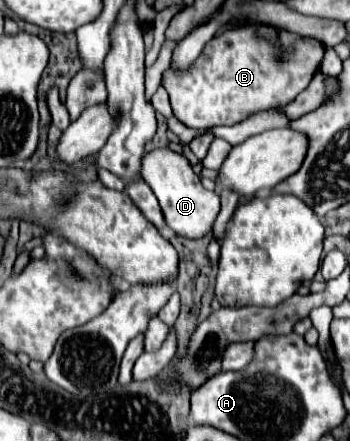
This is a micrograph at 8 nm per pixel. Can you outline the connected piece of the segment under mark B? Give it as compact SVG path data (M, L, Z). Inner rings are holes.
M245 19L245 25L233 27L211 39L189 69L179 71L169 67L163 71L163 87L171 97L173 115L181 123L195 129L235 125L251 113L291 103L309 85L323 59L323 43L315 37L279 29L279 45L271 47L271 43L257 35L259 27L259 21Z

